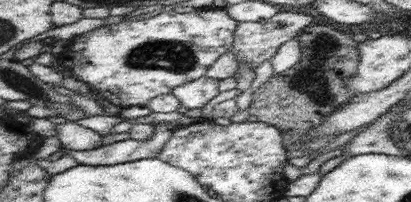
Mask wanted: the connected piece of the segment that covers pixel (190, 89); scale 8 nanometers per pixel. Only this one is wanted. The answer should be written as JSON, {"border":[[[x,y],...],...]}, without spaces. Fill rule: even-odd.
{"border":[[[201,76],[195,81],[184,83],[172,91],[172,94],[186,108],[202,108],[219,93],[218,79],[207,76]]]}

